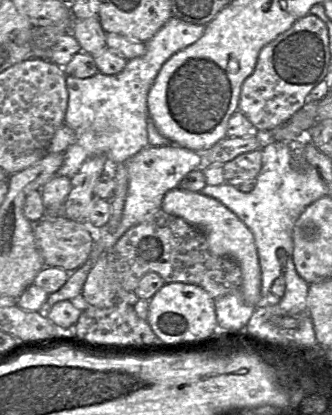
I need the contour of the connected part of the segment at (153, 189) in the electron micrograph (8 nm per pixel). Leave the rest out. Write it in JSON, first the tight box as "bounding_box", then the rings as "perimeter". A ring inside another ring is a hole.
{"bounding_box":[95,144,203,251],"perimeter":[[[169,144],[165,146],[148,146],[126,163],[128,170],[128,191],[124,202],[120,223],[115,231],[102,227],[95,233],[95,243],[103,247],[103,251],[113,250],[119,238],[131,227],[143,222],[161,208],[167,192],[179,186],[181,180],[191,171],[203,165],[202,153]]]}

